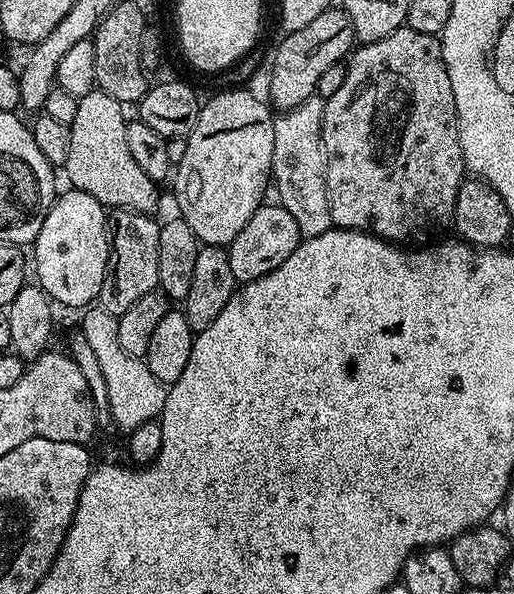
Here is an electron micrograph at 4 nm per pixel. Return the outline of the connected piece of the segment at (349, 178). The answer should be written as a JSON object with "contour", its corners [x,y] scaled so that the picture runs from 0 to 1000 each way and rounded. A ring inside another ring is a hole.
{"contour":[[[794,45],[770,49],[753,66],[704,74],[677,98],[671,131],[660,140],[660,153],[632,165],[632,185],[625,202],[625,232],[632,256],[632,300],[636,301],[636,343],[644,347],[644,369],[658,386],[696,386],[706,392],[726,392],[749,406],[767,409],[819,409],[825,399],[850,392],[866,377],[883,370],[885,335],[893,315],[907,303],[909,286],[889,219],[885,187],[885,153],[877,153],[877,133],[862,106],[856,67],[844,57],[807,52]]]}

